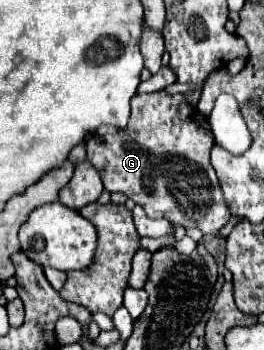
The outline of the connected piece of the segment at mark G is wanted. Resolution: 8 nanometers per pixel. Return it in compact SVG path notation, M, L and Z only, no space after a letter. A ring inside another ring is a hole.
M155 91L155 93L135 95L135 97L131 99L131 119L129 119L129 123L127 123L125 129L117 129L115 125L101 125L101 127L93 133L93 137L89 139L89 163L91 163L91 165L97 169L97 173L101 175L101 181L103 181L105 189L109 189L111 193L113 193L113 191L123 191L129 199L133 199L137 205L141 205L149 217L161 217L161 219L167 219L167 221L173 223L173 225L181 225L181 227L185 227L185 229L187 229L187 227L197 227L197 229L201 229L205 235L215 235L215 233L229 221L231 213L229 213L229 205L227 205L227 201L225 201L225 197L223 197L223 191L221 191L221 187L219 187L215 169L213 169L211 163L209 163L209 151L211 151L213 143L215 143L215 139L213 139L209 121L207 121L207 117L205 117L197 107L191 107L191 105L185 101L185 97L181 97L181 95L167 95L165 91Z

